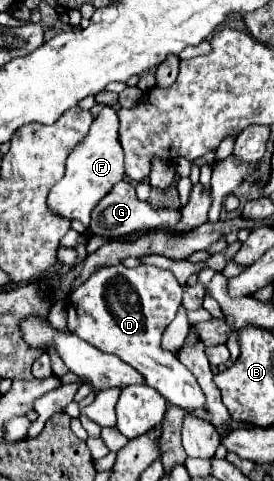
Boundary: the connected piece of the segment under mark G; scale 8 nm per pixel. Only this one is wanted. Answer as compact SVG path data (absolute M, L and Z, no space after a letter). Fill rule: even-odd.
M120 181L114 185L114 189L110 189L110 193L92 211L90 231L94 235L102 235L102 237L122 237L122 235L128 235L134 231L146 231L152 227L172 229L180 223L181 217L181 212L177 209L154 209L148 201L140 201L136 197L134 185L130 181Z

